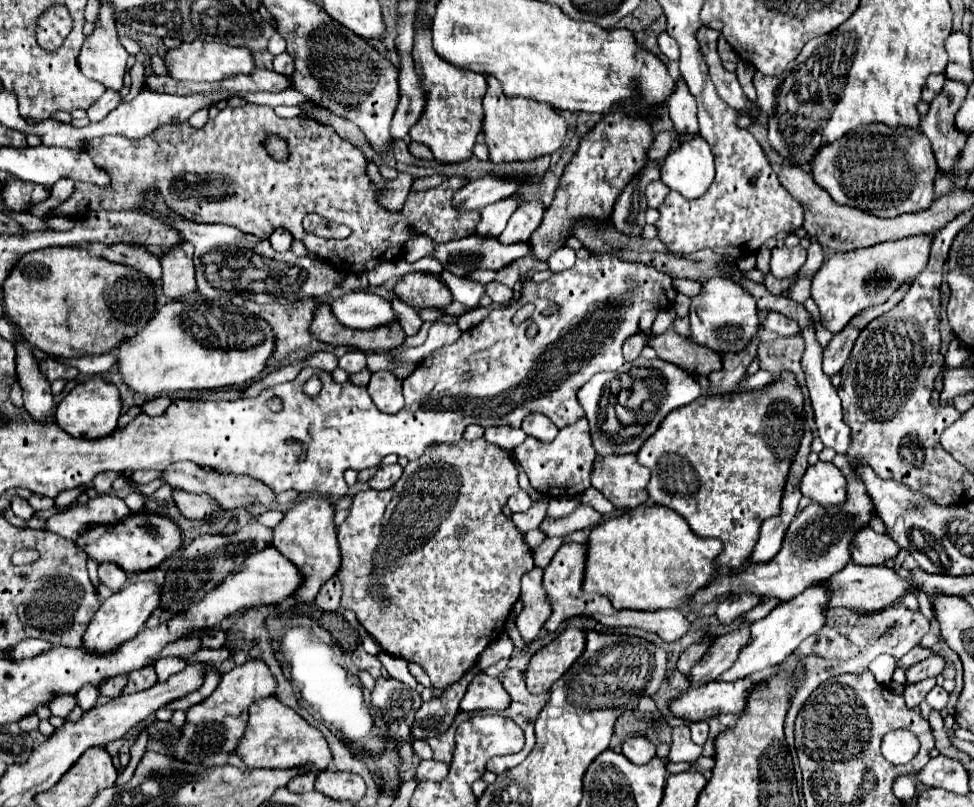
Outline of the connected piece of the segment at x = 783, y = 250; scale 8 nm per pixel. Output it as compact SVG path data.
M777 246L771 256L771 274L775 278L791 278L807 260L807 250L803 246Z

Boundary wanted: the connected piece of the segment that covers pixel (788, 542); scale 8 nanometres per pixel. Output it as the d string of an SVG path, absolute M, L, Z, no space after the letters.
M835 456L833 464L845 474L847 478L847 502L841 506L819 506L819 504L809 504L805 510L795 516L791 522L783 546L779 554L765 562L765 564L745 564L743 570L739 572L727 572L727 574L717 574L715 580L711 580L705 588L699 588L693 598L689 600L689 612L701 612L705 604L727 596L727 594L757 594L757 596L775 596L779 600L791 600L799 592L803 592L809 584L827 580L841 568L845 568L851 562L851 556L847 556L847 544L851 542L851 532L855 528L863 528L863 524L869 524L871 514L875 512L871 508L871 498L867 496L867 490L863 484L855 478L849 462L843 456Z

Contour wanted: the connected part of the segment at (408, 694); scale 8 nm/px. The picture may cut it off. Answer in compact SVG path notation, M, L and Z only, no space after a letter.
M379 678L371 692L371 704L379 708L383 722L389 728L389 738L397 744L411 742L413 716L423 704L417 690L411 690L395 678Z

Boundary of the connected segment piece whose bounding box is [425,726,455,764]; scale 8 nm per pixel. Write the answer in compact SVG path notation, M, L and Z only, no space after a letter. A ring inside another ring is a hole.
M450 728L435 736L435 738L425 738L425 742L431 746L433 750L433 760L437 762L445 762L449 764L452 761L453 750L455 750L455 740L453 738L453 728Z

